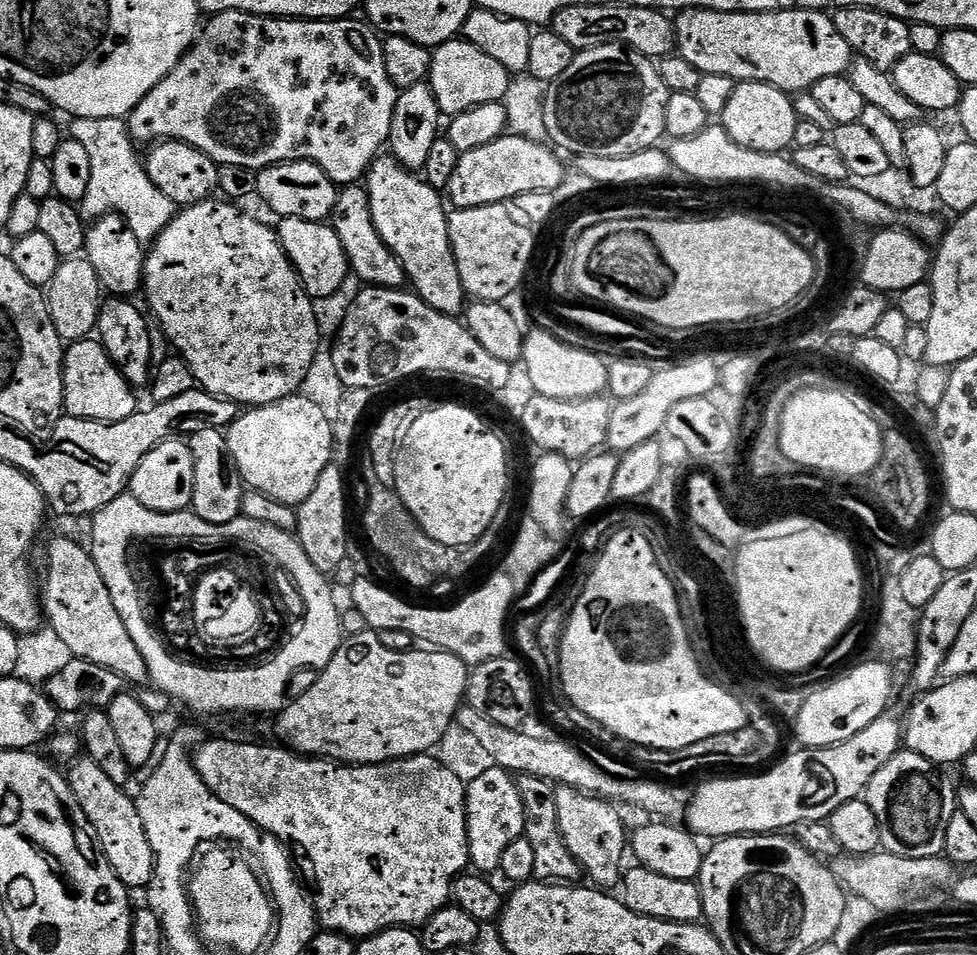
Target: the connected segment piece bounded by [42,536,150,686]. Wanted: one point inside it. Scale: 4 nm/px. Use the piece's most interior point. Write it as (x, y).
(76, 606)

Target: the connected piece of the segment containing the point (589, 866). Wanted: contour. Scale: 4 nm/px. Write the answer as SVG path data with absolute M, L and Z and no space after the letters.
M556 788L558 806L558 830L566 842L566 850L574 856L581 873L589 876L593 885L604 890L612 890L622 880L624 852L626 856L626 832L615 807L606 800L582 794L573 788Z

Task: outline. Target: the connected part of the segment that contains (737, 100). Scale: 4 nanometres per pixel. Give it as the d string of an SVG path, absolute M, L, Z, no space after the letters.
M749 80L737 83L733 97L724 113L718 117L726 134L746 150L787 153L794 145L797 115L792 105L793 97L762 82Z

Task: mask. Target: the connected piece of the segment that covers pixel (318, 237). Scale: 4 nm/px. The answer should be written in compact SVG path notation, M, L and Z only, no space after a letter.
M283 217L278 224L280 244L288 260L296 268L300 283L304 285L313 301L328 300L347 280L350 280L350 269L346 250L338 242L338 234L328 222L310 222L306 218Z

